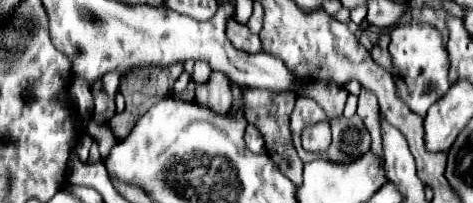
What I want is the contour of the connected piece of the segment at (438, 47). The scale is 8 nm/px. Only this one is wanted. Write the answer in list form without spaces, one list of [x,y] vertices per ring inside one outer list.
[[[429,23],[399,25],[391,31],[389,55],[393,63],[393,75],[397,77],[395,87],[399,91],[399,99],[403,99],[403,103],[407,103],[407,107],[415,111],[419,117],[425,117],[427,109],[451,87],[447,79],[451,63],[441,31],[437,31]]]

